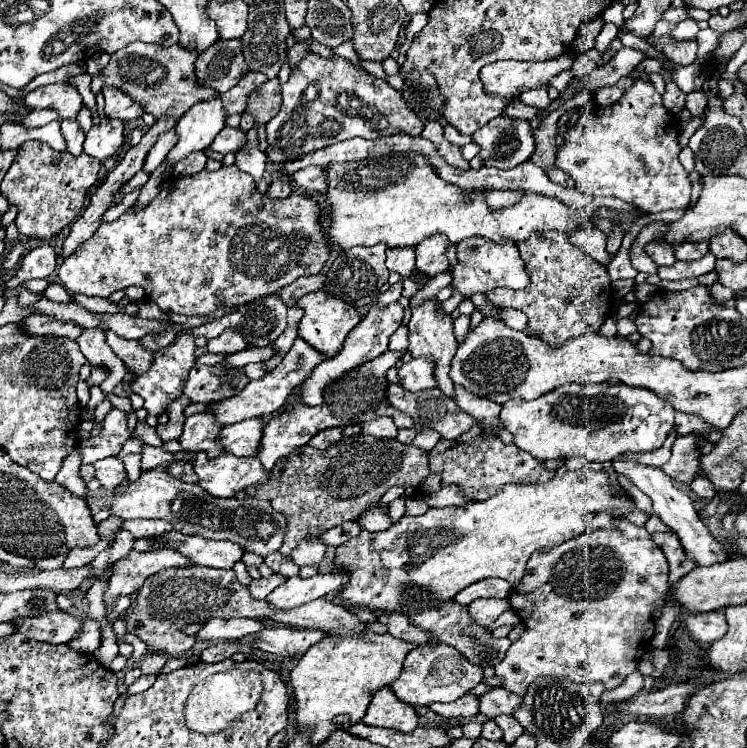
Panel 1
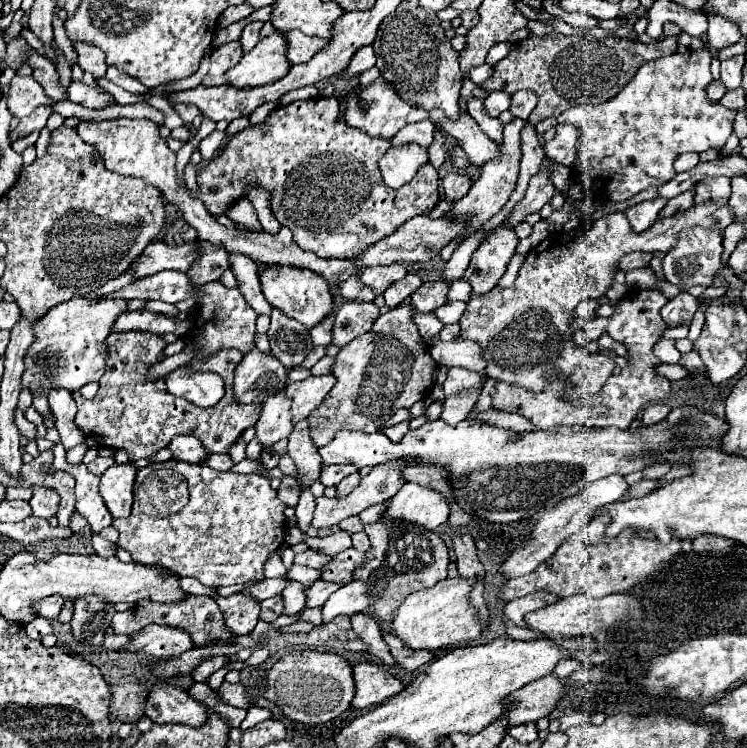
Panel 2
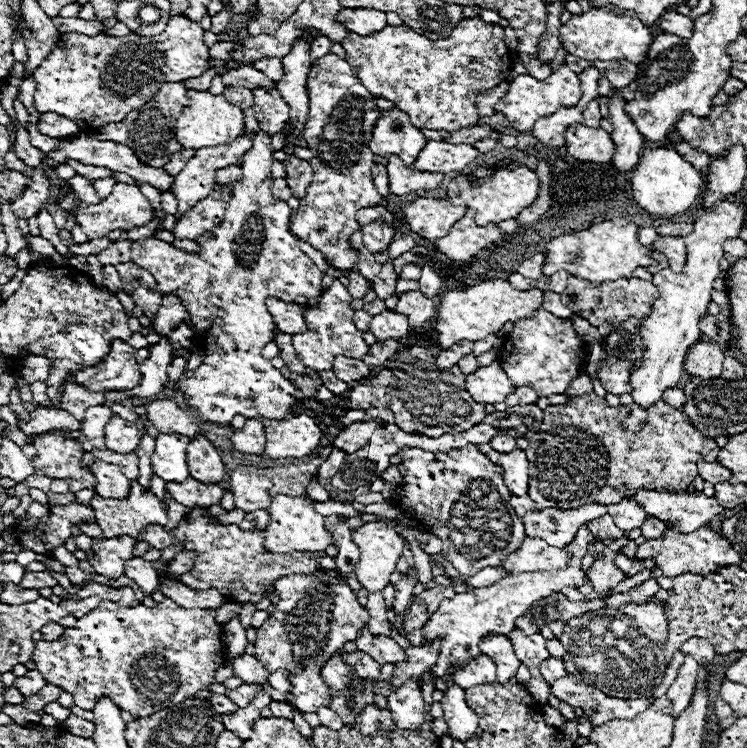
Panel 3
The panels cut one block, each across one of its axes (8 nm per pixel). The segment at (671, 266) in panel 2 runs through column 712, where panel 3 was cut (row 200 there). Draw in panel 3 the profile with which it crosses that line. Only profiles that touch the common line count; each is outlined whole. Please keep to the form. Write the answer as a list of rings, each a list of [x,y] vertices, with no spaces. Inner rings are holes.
[[[256,132],[252,150],[244,154],[244,176],[232,186],[232,200],[226,206],[224,220],[214,230],[208,230],[202,234],[202,238],[194,240],[200,246],[198,254],[178,250],[158,238],[142,238],[132,242],[132,262],[154,274],[160,294],[176,294],[190,316],[190,322],[186,324],[194,330],[196,340],[200,342],[196,346],[200,352],[204,352],[204,360],[196,370],[186,370],[180,376],[178,388],[182,390],[186,404],[204,422],[224,426],[230,424],[236,414],[244,418],[284,420],[292,416],[292,406],[298,402],[294,384],[284,378],[280,370],[270,364],[270,360],[262,358],[262,348],[274,340],[278,330],[270,312],[266,310],[266,298],[272,296],[282,302],[312,306],[322,294],[322,272],[316,268],[312,258],[298,248],[294,236],[288,230],[292,210],[286,202],[274,200],[270,194],[272,162],[274,158],[270,150],[270,138],[262,132]]]

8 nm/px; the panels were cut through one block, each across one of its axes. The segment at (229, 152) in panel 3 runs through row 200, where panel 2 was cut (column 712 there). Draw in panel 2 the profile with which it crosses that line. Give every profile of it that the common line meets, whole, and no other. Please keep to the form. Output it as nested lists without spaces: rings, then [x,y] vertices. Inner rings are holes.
[[[726,176],[704,178],[694,188],[694,202],[696,204],[706,202],[706,200],[728,202],[728,198],[730,198],[730,178],[726,178]]]

